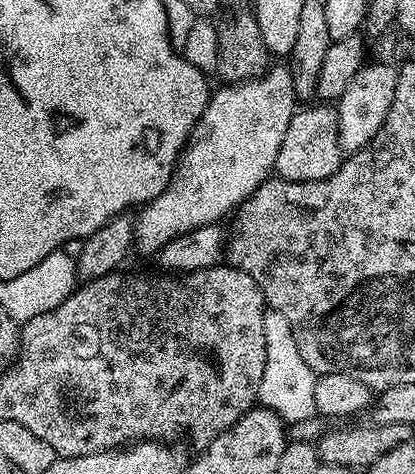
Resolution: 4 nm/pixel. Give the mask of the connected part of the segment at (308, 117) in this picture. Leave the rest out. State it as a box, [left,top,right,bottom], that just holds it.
[274,105,345,181]

